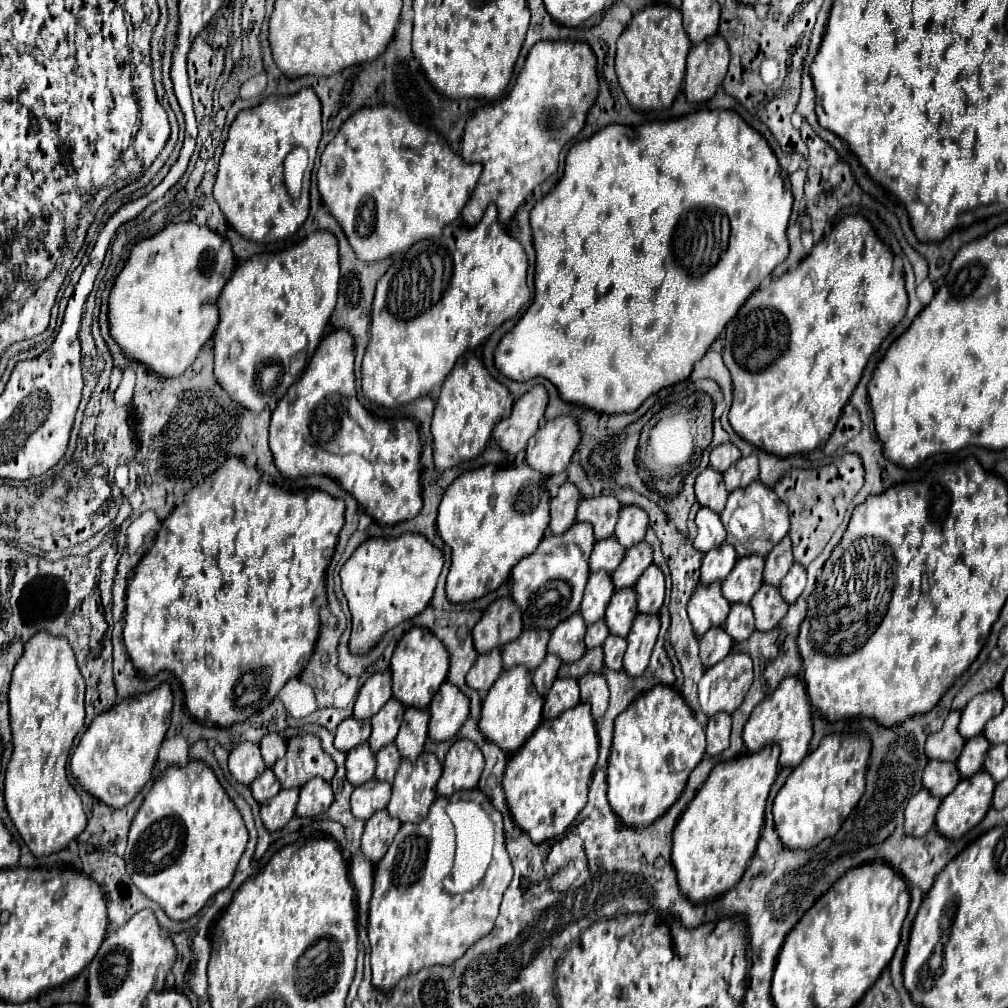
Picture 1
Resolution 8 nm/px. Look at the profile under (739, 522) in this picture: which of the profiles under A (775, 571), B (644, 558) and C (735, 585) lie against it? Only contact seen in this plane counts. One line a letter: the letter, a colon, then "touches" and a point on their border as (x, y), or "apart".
A: touches (775, 544)
B: apart
C: touches (752, 554)

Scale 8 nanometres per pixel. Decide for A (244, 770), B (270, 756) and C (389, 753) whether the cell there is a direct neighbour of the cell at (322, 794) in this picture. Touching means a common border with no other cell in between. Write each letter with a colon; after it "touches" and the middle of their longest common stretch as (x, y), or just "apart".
A: apart
B: apart
C: apart

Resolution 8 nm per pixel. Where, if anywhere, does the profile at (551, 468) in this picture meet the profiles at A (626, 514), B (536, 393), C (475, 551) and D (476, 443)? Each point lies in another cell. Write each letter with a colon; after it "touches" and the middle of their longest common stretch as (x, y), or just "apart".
A: apart
B: touches (532, 436)
C: touches (533, 469)
D: apart

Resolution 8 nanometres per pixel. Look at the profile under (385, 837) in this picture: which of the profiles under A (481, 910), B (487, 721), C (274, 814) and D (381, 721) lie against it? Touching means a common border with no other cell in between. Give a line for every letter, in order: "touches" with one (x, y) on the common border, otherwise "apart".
A: touches (390, 845)
B: apart
C: apart
D: apart

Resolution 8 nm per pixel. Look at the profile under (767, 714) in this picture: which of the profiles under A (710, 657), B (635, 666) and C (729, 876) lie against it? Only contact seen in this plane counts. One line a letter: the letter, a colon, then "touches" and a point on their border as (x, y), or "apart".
A: apart
B: apart
C: touches (767, 746)

